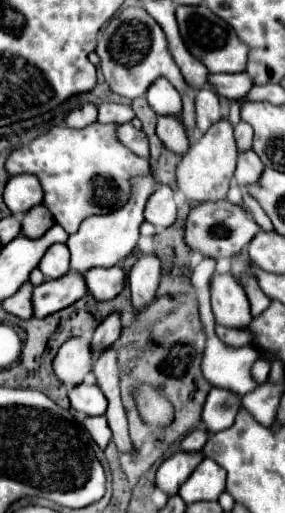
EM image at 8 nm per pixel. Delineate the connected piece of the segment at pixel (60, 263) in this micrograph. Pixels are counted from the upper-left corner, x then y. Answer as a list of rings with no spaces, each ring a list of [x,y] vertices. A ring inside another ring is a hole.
[[[52,244],[46,254],[42,256],[38,268],[44,274],[46,280],[56,280],[60,276],[64,276],[70,268],[68,268],[68,260],[70,260],[70,252],[66,244]]]

